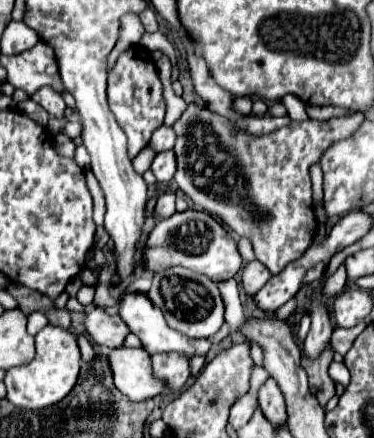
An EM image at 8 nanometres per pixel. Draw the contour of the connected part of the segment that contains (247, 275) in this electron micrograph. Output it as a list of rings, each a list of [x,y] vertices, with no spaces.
[[[247,262],[243,266],[241,282],[243,282],[243,290],[249,296],[253,296],[257,290],[261,290],[269,278],[271,278],[271,274],[269,274],[269,270],[261,262]]]

